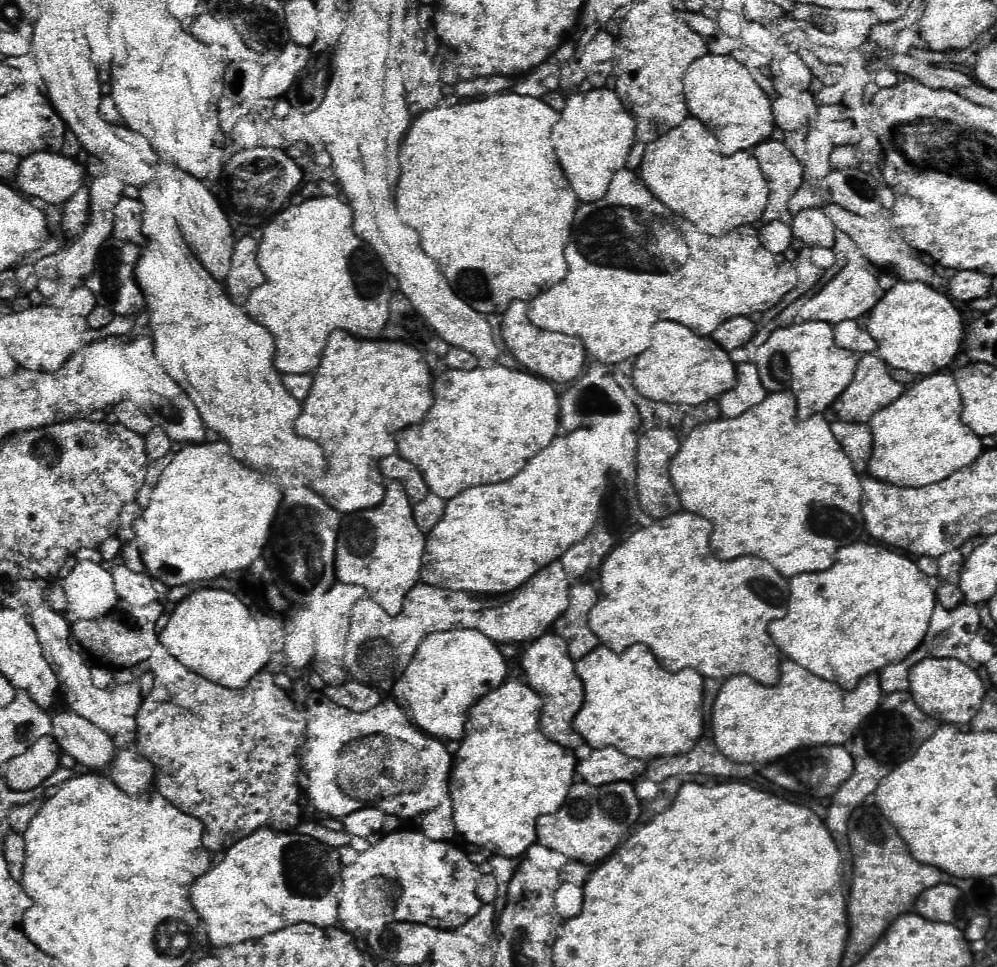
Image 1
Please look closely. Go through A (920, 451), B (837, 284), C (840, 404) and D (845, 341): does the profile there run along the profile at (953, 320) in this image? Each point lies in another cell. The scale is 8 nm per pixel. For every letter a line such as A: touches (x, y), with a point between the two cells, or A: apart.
A: touches (929, 374)
B: touches (877, 302)
C: touches (883, 360)
D: touches (872, 338)

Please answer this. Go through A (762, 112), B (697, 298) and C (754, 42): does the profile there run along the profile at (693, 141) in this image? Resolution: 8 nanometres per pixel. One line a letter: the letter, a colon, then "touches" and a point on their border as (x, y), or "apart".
A: touches (716, 136)
B: touches (684, 216)
C: apart

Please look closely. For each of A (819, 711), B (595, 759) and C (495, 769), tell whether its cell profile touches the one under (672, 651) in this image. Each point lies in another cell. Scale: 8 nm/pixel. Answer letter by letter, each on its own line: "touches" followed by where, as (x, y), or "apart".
A: touches (753, 678)
B: apart
C: apart

